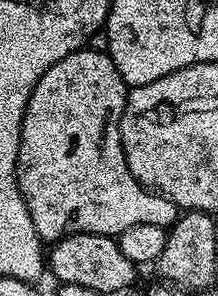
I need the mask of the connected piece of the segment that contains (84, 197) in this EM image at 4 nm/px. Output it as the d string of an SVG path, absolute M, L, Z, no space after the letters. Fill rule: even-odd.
M92 48L75 49L38 79L22 119L16 178L22 199L30 211L34 231L44 243L55 243L72 233L97 233L119 238L122 231L138 227L138 223L151 223L153 227L167 230L178 216L174 202L161 193L153 193L134 179L120 138L120 120L129 86L125 85L122 75L118 75L118 67L114 67L107 52L100 50L99 53Z

